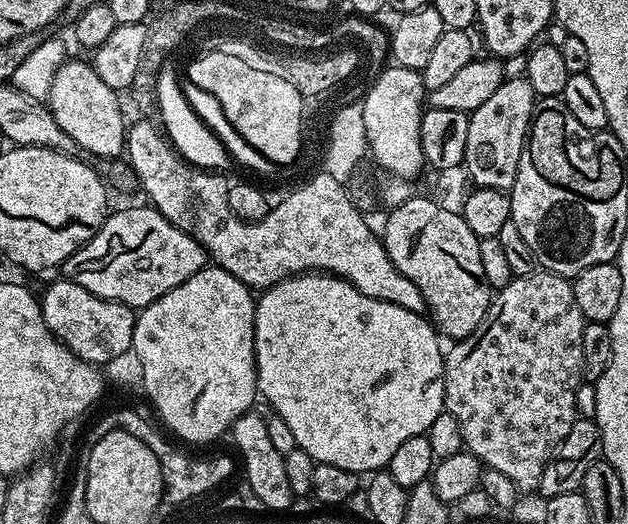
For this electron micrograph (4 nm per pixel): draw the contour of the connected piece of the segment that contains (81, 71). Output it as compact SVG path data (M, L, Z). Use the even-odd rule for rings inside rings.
M69 58L56 71L46 102L54 121L58 121L58 125L62 125L62 129L74 140L81 152L89 151L90 154L104 159L103 161L112 161L123 156L126 151L126 122L118 107L116 97L117 92L112 91L110 85L106 85L106 81L102 81L102 77L98 77L91 62L79 63L78 60Z

